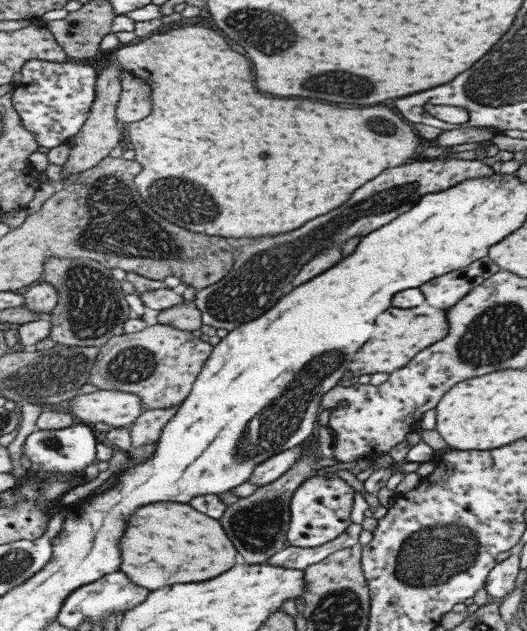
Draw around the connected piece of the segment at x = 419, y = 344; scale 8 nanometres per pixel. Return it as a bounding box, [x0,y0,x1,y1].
[347,304,448,376]

